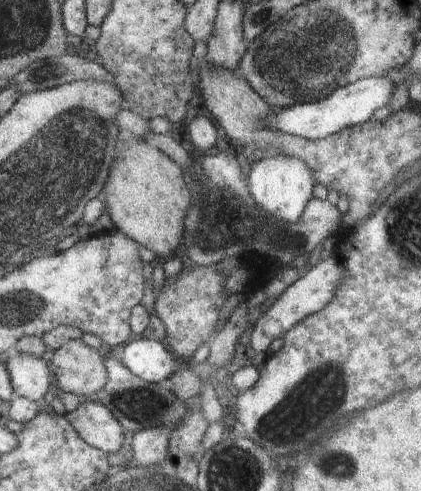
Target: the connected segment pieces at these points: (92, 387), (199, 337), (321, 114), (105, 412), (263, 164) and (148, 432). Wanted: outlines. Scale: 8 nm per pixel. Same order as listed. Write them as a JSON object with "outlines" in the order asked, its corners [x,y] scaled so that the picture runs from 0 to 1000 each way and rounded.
{"outlines":[[[[195,690],[150,699],[112,745],[133,764],[135,786],[157,800],[204,807],[233,800],[254,782],[249,729]]],[[[508,542],[494,546],[466,544],[458,554],[437,548],[411,574],[397,572],[380,595],[371,597],[366,635],[394,666],[394,686],[385,697],[418,725],[423,733],[437,733],[444,741],[480,699],[494,699],[513,676],[518,640],[523,627],[537,617],[544,603],[532,603],[537,562]]],[[[922,151],[857,157],[760,206],[710,210],[679,222],[651,222],[648,240],[629,242],[625,255],[648,267],[670,267],[715,281],[770,283],[822,261],[876,248],[888,226],[919,216],[936,179],[936,167]]],[[[235,817],[204,819],[152,851],[204,904],[252,925],[276,923],[302,908],[290,868],[268,841]]],[[[677,316],[618,318],[584,346],[589,391],[603,413],[639,440],[679,456],[708,454],[727,420],[743,403],[743,385],[753,375],[724,332]]],[[[356,870],[333,876],[318,886],[314,902],[304,906],[314,912],[314,945],[333,951],[361,951],[392,941],[401,925],[401,898],[406,880],[397,870]]]]}

